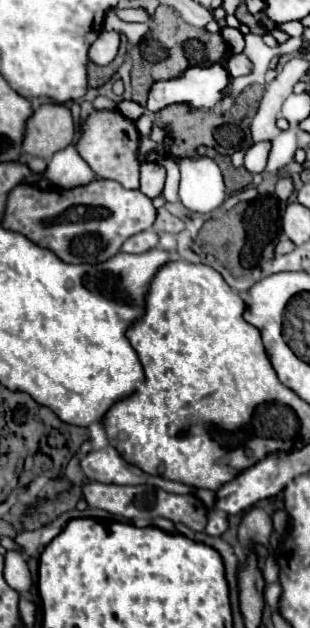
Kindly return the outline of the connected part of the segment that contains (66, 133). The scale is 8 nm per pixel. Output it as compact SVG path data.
M41 105L27 121L23 151L49 161L57 151L69 147L75 137L73 115L67 105Z

